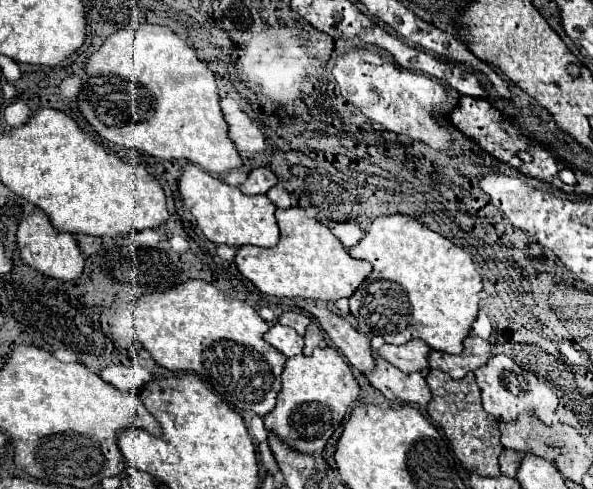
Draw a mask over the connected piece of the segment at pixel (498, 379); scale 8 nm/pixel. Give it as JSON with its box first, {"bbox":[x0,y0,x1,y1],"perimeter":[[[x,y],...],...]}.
{"bbox":[476,354,558,424],"perimeter":[[[498,354],[492,356],[482,368],[478,368],[476,372],[476,382],[482,390],[482,406],[488,414],[492,414],[496,420],[500,422],[512,422],[516,420],[522,412],[532,410],[532,414],[542,420],[544,424],[552,424],[554,422],[554,410],[558,406],[558,396],[554,394],[554,390],[550,386],[546,386],[544,382],[540,382],[532,372],[520,368],[512,358],[508,358],[506,354]]]}

